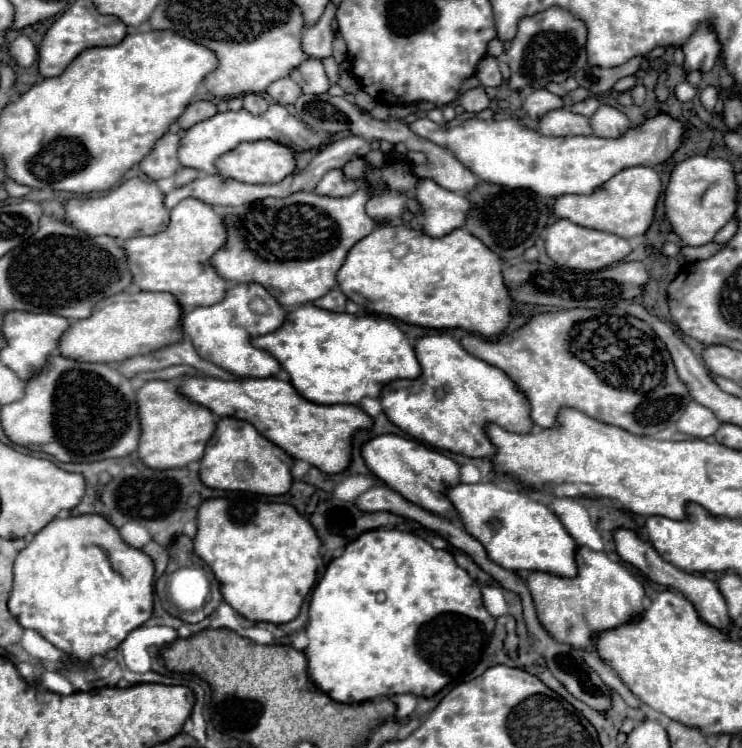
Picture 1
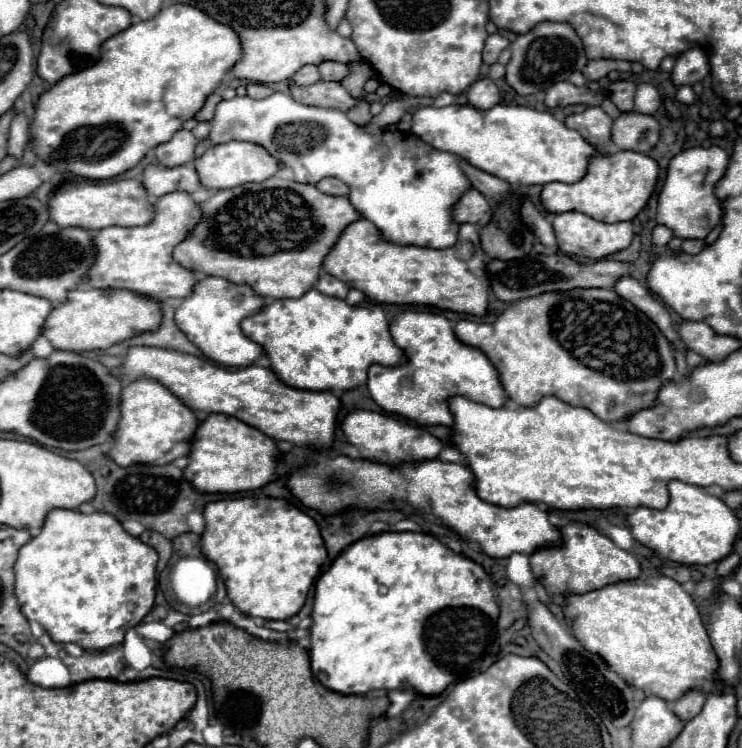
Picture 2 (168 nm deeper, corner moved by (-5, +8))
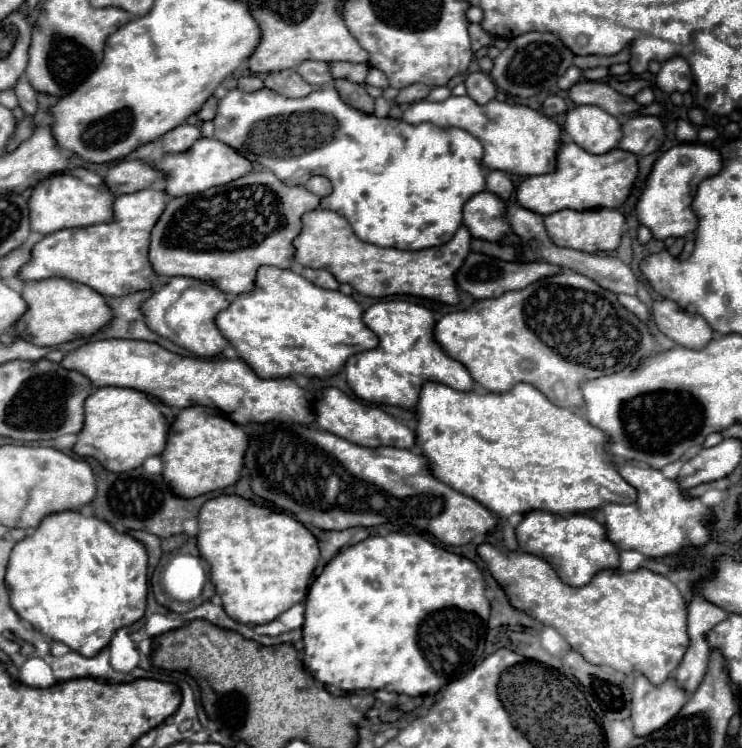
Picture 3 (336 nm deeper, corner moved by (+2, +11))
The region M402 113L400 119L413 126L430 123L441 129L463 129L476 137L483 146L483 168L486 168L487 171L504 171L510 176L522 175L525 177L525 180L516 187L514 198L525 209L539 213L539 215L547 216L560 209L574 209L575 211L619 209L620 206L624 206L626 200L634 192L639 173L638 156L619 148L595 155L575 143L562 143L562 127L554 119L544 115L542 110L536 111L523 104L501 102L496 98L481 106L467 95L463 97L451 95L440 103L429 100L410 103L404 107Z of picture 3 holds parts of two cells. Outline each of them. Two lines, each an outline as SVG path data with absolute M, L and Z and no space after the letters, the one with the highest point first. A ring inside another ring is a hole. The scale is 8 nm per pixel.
M451 95L440 103L429 100L410 103L402 113L400 119L413 126L430 123L441 129L463 129L476 137L483 146L482 164L487 171L504 171L510 176L522 175L527 178L556 170L556 157L562 145L562 127L544 115L542 110L501 102L496 98L481 106L467 95Z
M562 143L556 157L556 170L525 178L516 187L514 198L525 209L543 216L560 209L619 209L634 192L638 173L638 156L634 153L616 148L595 155L575 143Z

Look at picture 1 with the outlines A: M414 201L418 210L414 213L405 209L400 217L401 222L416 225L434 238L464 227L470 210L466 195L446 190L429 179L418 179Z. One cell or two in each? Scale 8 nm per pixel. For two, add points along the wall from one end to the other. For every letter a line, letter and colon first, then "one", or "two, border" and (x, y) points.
A: one

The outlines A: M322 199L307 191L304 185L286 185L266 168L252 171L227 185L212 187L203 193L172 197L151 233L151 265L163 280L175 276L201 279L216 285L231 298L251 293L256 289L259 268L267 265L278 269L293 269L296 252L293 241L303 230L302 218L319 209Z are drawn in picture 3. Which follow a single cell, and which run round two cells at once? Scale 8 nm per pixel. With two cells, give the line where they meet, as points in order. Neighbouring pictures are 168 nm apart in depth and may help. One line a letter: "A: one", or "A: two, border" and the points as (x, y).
A: one

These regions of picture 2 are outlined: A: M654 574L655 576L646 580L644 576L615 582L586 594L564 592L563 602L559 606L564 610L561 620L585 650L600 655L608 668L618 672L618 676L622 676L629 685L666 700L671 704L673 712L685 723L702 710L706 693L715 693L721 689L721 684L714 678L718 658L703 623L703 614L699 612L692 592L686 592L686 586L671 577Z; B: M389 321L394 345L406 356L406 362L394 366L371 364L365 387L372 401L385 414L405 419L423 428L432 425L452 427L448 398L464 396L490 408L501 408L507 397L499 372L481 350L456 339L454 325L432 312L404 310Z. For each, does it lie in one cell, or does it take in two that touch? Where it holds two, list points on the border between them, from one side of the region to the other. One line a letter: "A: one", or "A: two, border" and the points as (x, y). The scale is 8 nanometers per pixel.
A: two, border (705, 693), (698, 687), (690, 688), (671, 705)
B: one

